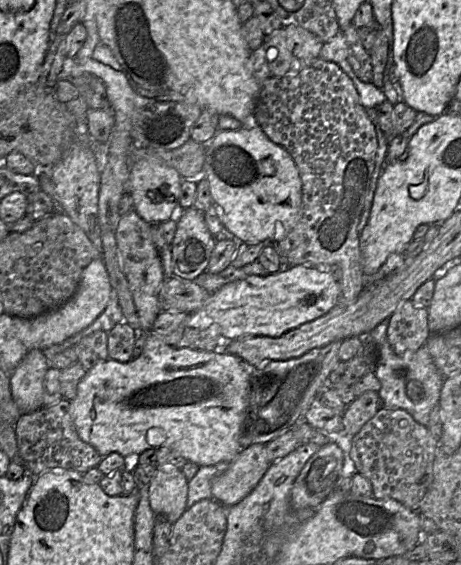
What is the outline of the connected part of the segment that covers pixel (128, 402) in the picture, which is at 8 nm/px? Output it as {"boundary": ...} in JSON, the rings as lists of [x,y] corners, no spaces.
{"boundary":[[[138,331],[138,334],[144,336],[146,339],[143,353],[139,358],[133,358],[128,362],[119,362],[112,359],[99,361],[86,372],[85,376],[79,382],[77,395],[70,401],[70,415],[80,439],[93,446],[103,457],[112,452],[117,452],[125,459],[129,460],[134,459],[148,449],[159,450],[161,448],[169,448],[177,451],[188,462],[195,463],[200,467],[212,466],[219,462],[233,461],[241,452],[239,436],[248,404],[250,367],[241,358],[227,353],[224,350],[224,346],[212,352],[179,348],[169,346],[152,332]]]}

